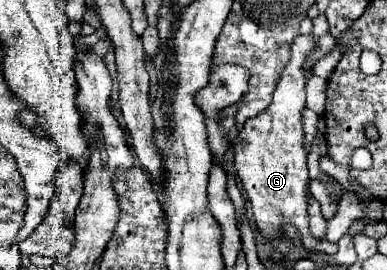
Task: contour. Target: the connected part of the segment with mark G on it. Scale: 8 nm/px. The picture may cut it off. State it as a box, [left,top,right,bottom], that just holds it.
[235,33,338,254]

